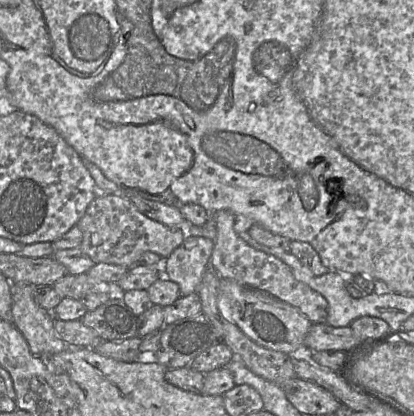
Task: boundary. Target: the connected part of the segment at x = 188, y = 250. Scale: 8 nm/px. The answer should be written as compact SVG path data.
M187 235L183 243L165 259L165 276L175 282L181 296L197 293L204 274L211 266L214 241Z

